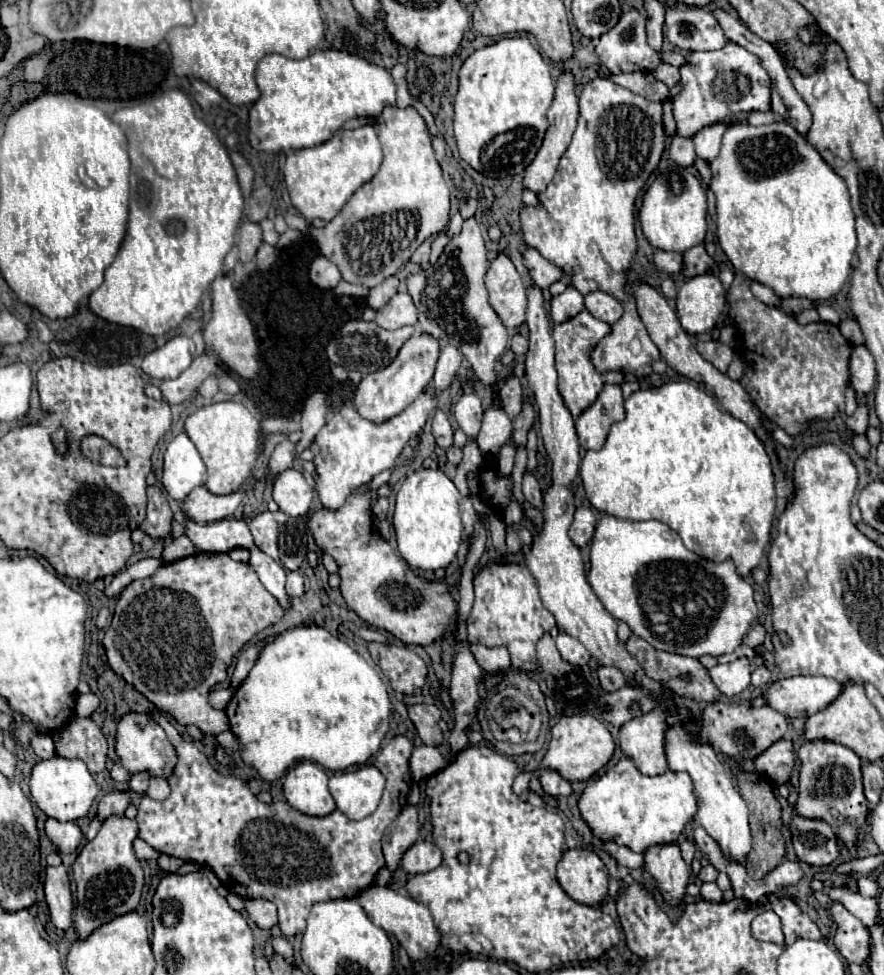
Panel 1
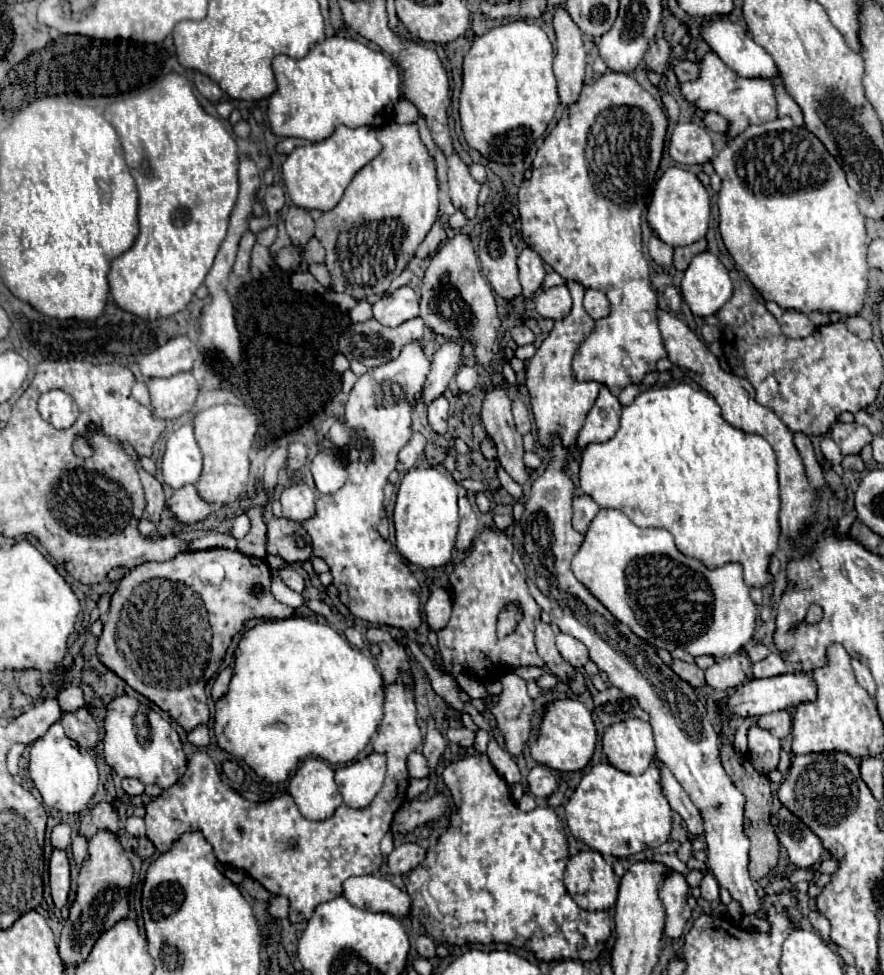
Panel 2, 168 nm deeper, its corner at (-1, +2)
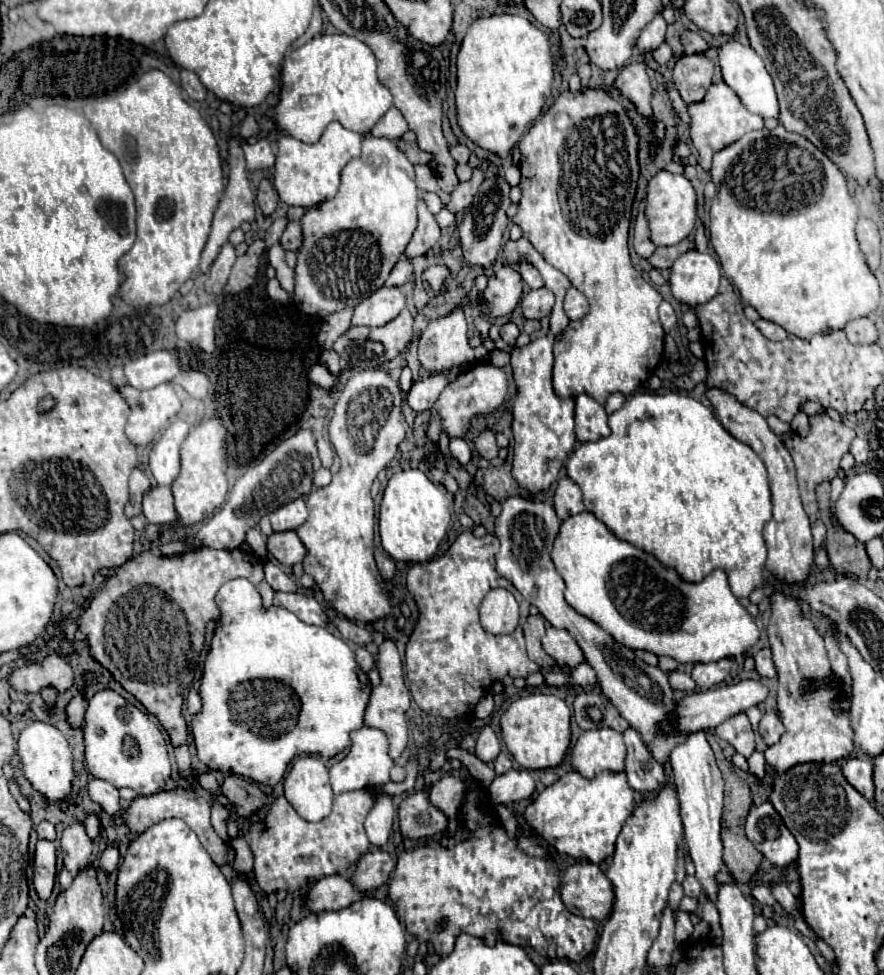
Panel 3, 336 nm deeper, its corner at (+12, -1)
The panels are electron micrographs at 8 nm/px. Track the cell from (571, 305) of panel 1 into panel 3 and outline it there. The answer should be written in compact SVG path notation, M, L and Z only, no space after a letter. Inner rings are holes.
M547 288L529 290L525 294L525 298L521 300L521 308L523 308L525 318L535 318L535 320L547 318L551 314L553 304L555 304L555 296Z

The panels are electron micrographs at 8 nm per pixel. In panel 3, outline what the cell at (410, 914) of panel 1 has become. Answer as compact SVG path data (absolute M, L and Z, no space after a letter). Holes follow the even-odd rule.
M333 874L333 876L325 876L317 884L313 884L305 906L311 912L341 910L341 908L351 906L353 902L359 902L365 896L367 894L361 892L359 888L355 888L349 878Z

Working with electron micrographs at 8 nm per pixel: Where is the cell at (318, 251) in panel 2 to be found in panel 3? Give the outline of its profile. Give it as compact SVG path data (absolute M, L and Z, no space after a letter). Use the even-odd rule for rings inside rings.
M289 222L289 226L285 228L283 236L281 236L281 246L285 250L291 250L291 252L299 252L303 244L303 234L301 234L301 226L299 222Z

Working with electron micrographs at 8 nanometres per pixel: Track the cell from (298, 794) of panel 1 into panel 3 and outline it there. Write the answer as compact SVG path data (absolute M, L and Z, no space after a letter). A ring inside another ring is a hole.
M303 756L283 780L285 798L307 822L323 820L333 806L333 790L329 786L329 772L315 756Z

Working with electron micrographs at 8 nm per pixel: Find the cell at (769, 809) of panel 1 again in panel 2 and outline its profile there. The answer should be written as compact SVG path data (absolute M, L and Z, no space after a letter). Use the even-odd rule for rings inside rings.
M722 745L720 747L720 759L722 759L722 767L726 769L726 773L730 775L732 783L742 791L742 795L746 797L746 805L744 805L744 835L750 839L750 877L754 881L764 879L778 863L778 853L780 853L780 845L778 839L770 827L770 813L772 813L772 791L770 791L770 781L766 775L758 773L748 761L746 757L738 755L734 751L732 745Z

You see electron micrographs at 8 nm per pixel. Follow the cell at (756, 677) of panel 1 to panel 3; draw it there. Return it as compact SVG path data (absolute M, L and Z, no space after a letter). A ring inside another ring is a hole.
M761 648L753 658L755 658L755 670L759 672L759 676L765 676L765 678L775 678L777 676L769 648Z

